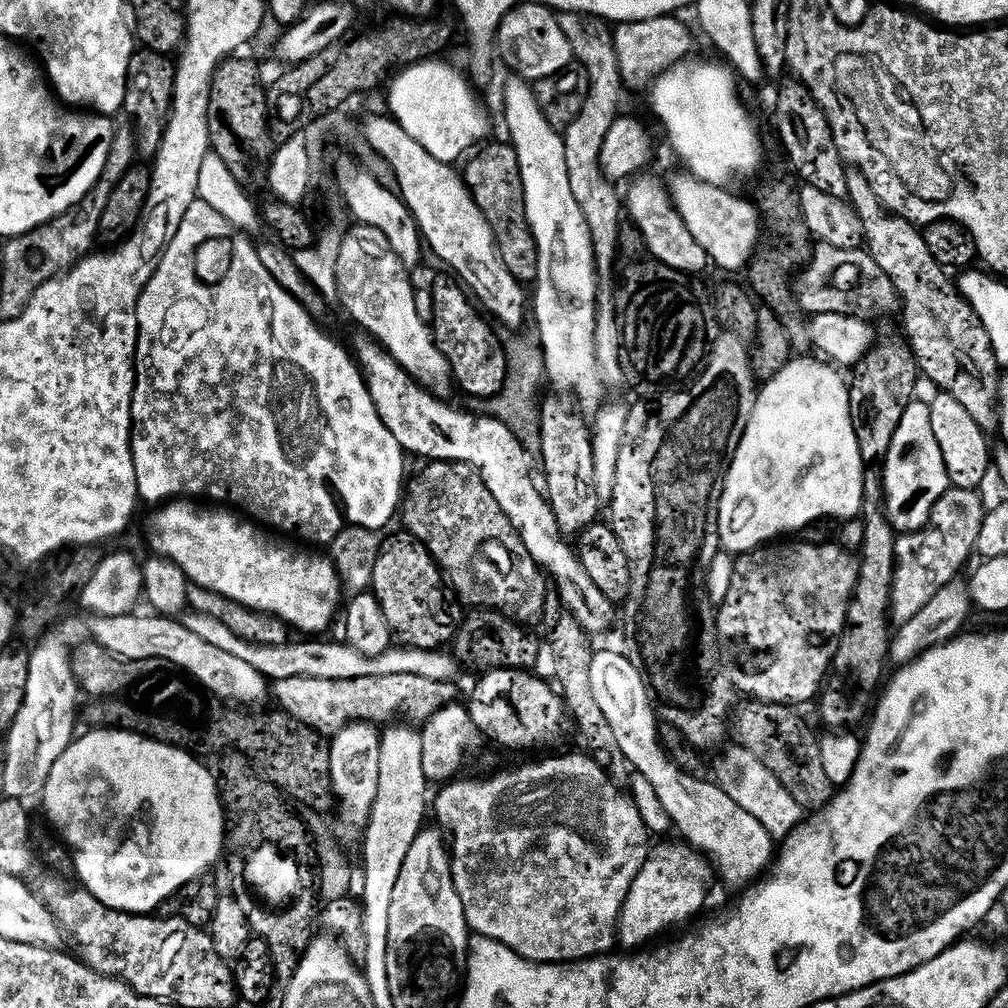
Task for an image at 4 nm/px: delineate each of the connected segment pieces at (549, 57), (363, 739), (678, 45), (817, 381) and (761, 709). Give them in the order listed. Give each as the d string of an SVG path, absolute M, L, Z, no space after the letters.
M521 2L511 8L496 27L494 48L498 56L500 51L501 58L512 67L511 71L515 75L529 82L565 71L573 63L570 42L566 42L566 34L562 34L557 13L543 2Z
M352 721L333 733L328 745L330 778L335 803L340 804L340 816L356 830L363 829L372 813L372 803L378 790L381 733L371 721Z
M669 14L641 20L622 20L612 28L620 79L627 87L628 84L632 88L651 85L661 72L681 63L691 53L688 51L692 48L692 32L680 18L679 15Z
M808 354L789 359L778 374L767 377L759 385L750 418L728 463L718 506L718 534L721 549L729 554L759 548L783 537L780 536L783 532L796 532L823 516L852 518L861 511L866 465L858 454L858 438L854 438L848 384L831 363L804 355Z
M751 698L743 701L745 704L735 709L734 715L730 720L730 736L740 747L750 750L750 754L754 754L754 758L758 758L758 762L762 762L762 766L766 766L766 770L770 770L770 774L774 774L774 778L778 778L778 782L782 782L782 786L786 786L786 790L790 790L790 798L794 798L794 802L798 802L801 809L819 810L832 799L834 786L830 782L830 778L826 778L826 769L822 767L822 754L820 753L820 742L817 733L812 733L808 729L808 724L799 716L799 711L793 710L786 704L772 704L768 700L753 700Z

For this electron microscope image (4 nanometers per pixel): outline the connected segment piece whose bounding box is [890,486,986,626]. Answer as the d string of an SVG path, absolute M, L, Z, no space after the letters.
M950 486L938 499L932 501L932 511L923 528L897 535L890 609L893 625L910 622L910 618L914 618L914 614L918 614L918 610L922 610L930 598L934 598L934 594L957 579L956 571L967 562L968 555L973 555L978 530L986 511L986 504L980 501L980 494L975 488Z

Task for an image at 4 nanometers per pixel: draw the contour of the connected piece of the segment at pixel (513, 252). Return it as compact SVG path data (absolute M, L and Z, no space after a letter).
M485 143L479 149L481 152L477 156L469 155L468 165L462 168L462 175L468 193L472 195L478 210L482 210L490 226L492 239L496 241L496 252L506 266L506 270L510 270L515 280L532 282L535 281L538 270L538 250L524 213L524 187L518 158L511 143L503 143Z

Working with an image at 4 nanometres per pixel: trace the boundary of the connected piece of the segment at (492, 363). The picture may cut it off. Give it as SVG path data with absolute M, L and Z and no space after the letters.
M447 275L432 280L430 331L433 341L444 355L451 379L456 379L462 391L477 398L492 396L502 386L506 374L504 345L501 337L496 337L491 326L480 317L481 309L470 299L465 285L455 275Z

